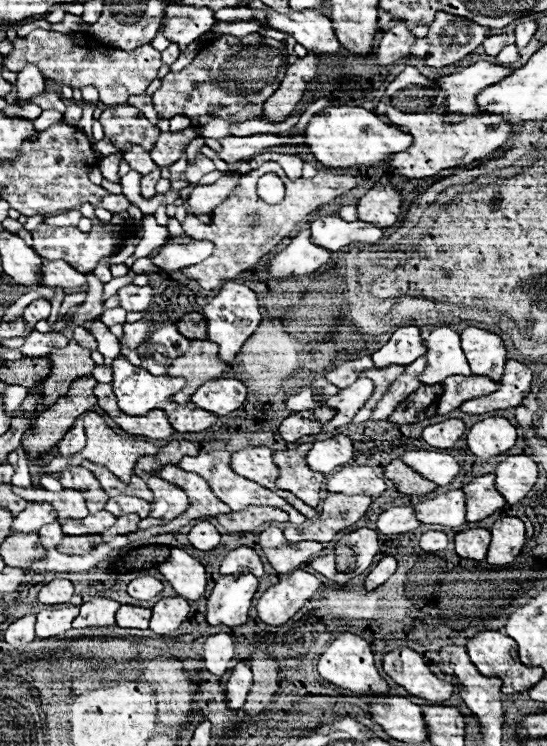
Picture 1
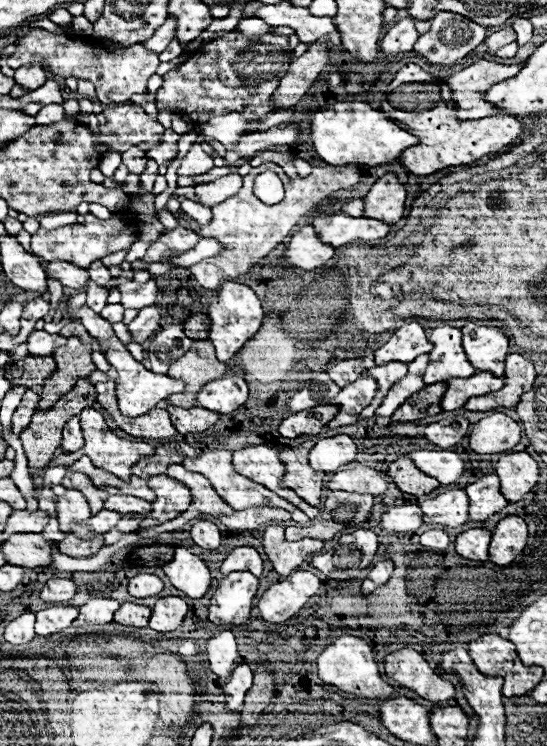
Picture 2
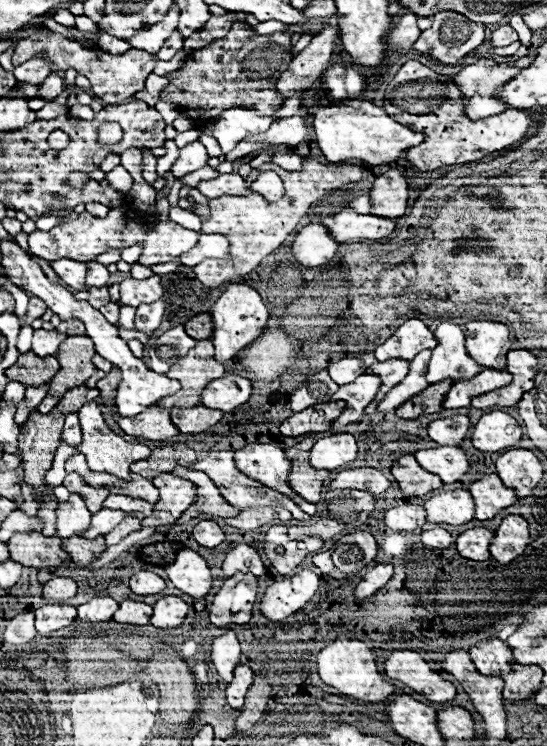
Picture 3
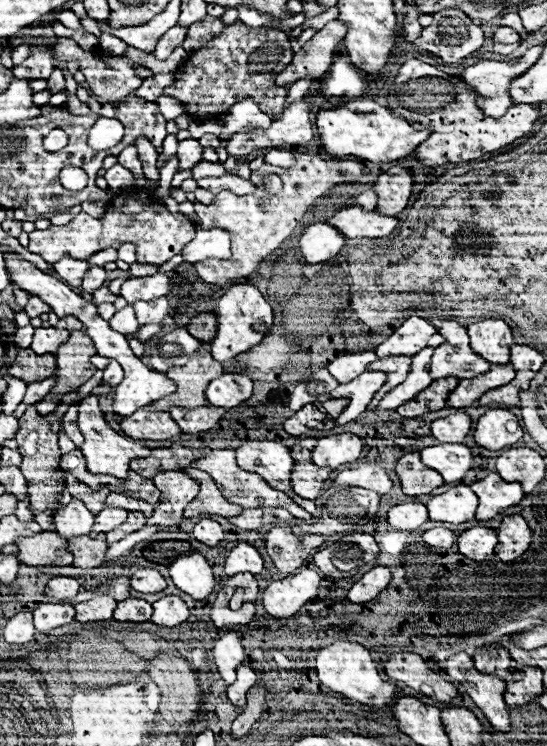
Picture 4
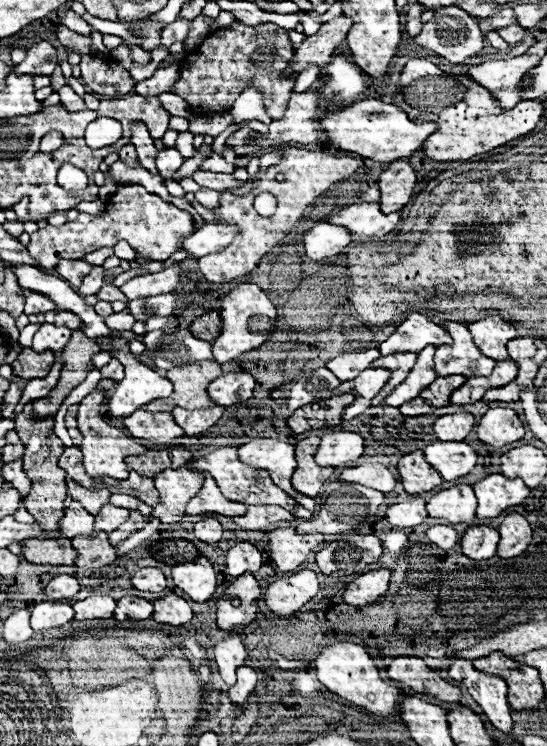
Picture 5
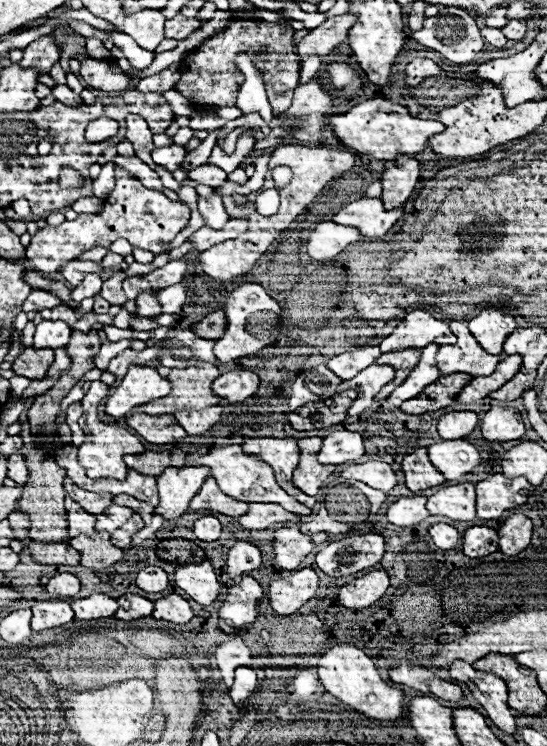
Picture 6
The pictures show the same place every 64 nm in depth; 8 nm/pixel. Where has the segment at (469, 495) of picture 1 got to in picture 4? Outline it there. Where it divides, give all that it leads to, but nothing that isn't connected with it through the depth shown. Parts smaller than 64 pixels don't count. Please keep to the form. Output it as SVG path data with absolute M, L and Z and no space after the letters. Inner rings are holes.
M496 472L474 482L470 488L480 500L478 510L476 510L478 520L492 520L498 512L520 504L520 500L524 498L522 486L504 482Z

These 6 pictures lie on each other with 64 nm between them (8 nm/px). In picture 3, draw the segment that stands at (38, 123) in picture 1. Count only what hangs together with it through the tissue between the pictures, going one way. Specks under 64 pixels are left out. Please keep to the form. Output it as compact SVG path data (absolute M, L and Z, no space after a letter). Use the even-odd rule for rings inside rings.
M46 102L46 106L42 110L38 110L38 116L42 116L42 120L54 120L58 116L66 116L68 108L64 104L56 104L56 102Z

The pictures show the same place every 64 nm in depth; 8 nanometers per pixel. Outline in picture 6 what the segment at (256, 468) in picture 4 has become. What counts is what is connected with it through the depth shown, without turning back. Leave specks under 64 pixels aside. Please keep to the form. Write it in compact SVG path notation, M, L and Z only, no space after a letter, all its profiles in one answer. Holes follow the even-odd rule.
M246 438L242 448L246 454L256 456L272 466L280 488L284 488L290 496L308 508L314 508L316 498L298 492L298 488L292 484L292 472L298 466L298 444L294 438Z

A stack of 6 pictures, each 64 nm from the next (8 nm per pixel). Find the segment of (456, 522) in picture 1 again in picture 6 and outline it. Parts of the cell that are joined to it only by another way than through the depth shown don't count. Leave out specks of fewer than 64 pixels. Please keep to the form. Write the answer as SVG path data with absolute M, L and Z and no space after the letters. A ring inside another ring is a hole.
M456 484L438 490L428 498L426 508L432 516L446 516L458 522L476 520L476 494L474 484Z

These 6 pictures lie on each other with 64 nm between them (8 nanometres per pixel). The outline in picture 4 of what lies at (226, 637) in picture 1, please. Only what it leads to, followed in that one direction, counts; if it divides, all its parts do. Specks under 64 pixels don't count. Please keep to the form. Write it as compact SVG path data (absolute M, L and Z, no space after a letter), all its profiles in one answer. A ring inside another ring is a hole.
M226 632L222 638L214 642L212 648L214 662L218 666L218 672L226 680L226 684L232 684L236 680L236 668L244 660L244 650L240 646L240 638L234 632Z

